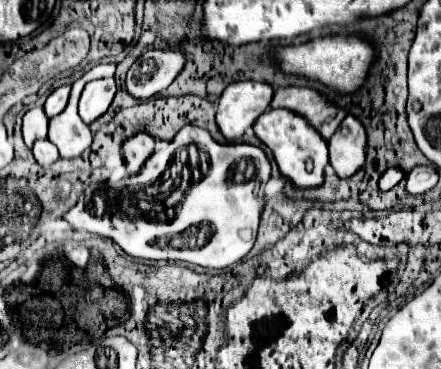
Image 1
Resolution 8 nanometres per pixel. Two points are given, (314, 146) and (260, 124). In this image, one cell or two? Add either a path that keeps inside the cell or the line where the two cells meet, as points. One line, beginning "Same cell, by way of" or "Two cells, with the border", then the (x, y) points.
Same cell, by way of (304, 154)

